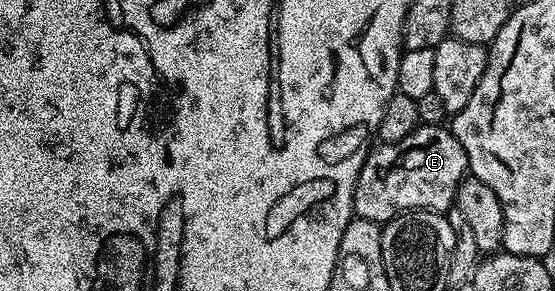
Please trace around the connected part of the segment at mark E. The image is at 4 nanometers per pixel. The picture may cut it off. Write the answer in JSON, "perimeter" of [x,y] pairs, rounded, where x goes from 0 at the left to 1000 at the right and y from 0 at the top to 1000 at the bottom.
{"perimeter":[[[789,423],[760,426],[721,491],[683,491],[663,515],[636,663],[638,735],[645,749],[688,773],[701,763],[710,739],[723,739],[730,725],[804,732],[818,715],[823,649],[843,601],[841,529],[831,485],[823,485],[823,471],[813,454],[811,433]]]}

